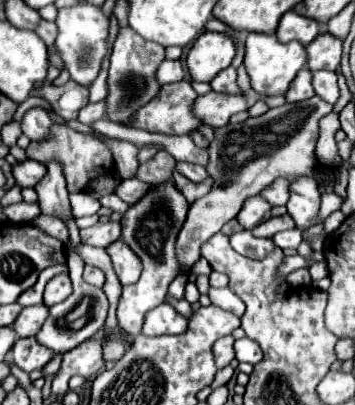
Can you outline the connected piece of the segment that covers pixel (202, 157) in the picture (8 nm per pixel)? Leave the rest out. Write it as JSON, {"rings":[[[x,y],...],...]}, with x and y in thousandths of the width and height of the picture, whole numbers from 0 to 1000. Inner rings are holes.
{"rings":[[[437,328],[437,353],[454,353],[465,363],[465,373],[476,373],[493,388],[493,398],[561,402],[572,412],[589,407],[589,373],[583,368],[555,368],[538,333],[499,338],[499,333]]]}

